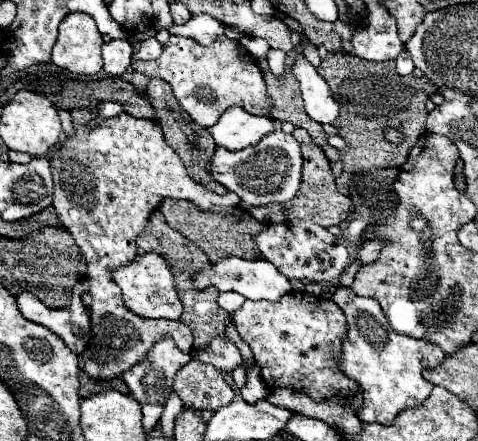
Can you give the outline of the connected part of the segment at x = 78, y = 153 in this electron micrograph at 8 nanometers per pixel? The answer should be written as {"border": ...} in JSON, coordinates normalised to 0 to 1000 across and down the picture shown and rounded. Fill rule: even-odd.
{"border":[[[201,245],[151,249],[159,299],[142,308],[121,345],[105,349],[113,399],[109,467],[117,472],[126,508],[151,531],[184,594],[180,630],[197,676],[188,694],[192,771],[167,807],[172,834],[192,862],[234,862],[272,839],[276,825],[301,816],[310,789],[318,794],[318,780],[347,762],[364,766],[372,794],[402,803],[397,744],[372,726],[310,726],[272,707],[255,689],[251,653],[234,639],[234,612],[264,603],[285,585],[285,540],[343,449],[397,454],[418,476],[439,476],[448,467],[485,472],[498,463],[498,444],[485,435],[456,444],[402,408],[385,385],[377,354],[347,327],[326,272],[280,268],[255,254],[209,277],[197,295],[180,295],[180,277],[197,263]]]}

